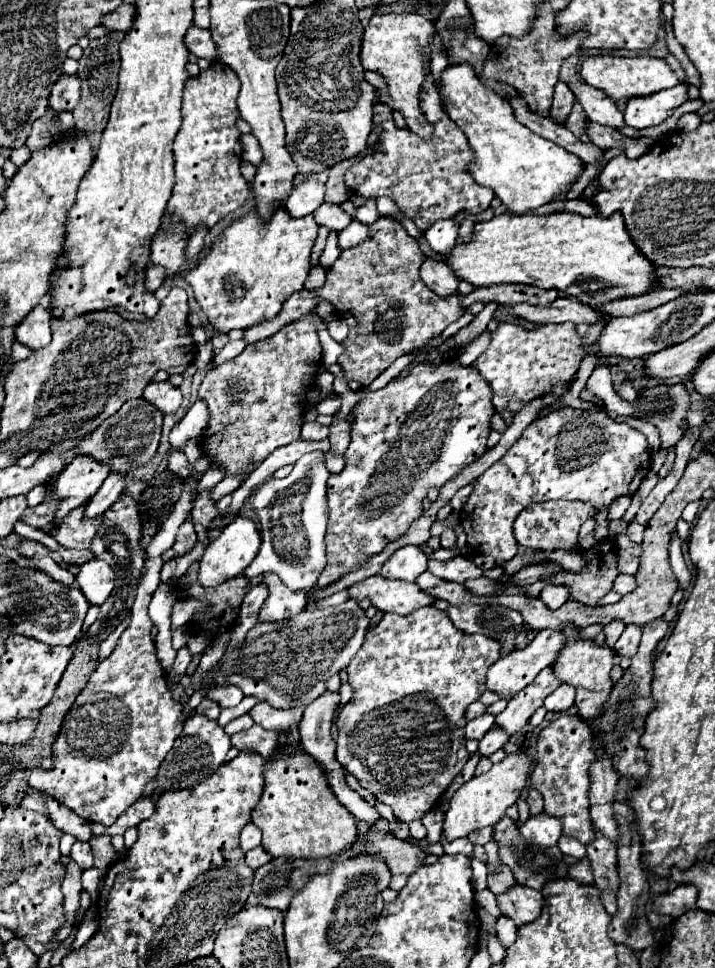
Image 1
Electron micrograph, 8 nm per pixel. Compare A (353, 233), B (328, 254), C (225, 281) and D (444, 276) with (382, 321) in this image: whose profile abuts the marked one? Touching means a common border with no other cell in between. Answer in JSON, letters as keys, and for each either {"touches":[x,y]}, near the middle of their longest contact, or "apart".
{"A":{"touches":[359,243]},"B":{"touches":[335,261]},"C":{"touches":[279,311]},"D":{"touches":[429,287]}}

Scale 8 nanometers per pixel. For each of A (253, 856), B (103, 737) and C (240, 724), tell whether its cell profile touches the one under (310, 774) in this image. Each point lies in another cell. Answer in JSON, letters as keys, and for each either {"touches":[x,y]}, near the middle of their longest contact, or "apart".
{"A":{"touches":[266,851]},"B":"apart","C":"apart"}

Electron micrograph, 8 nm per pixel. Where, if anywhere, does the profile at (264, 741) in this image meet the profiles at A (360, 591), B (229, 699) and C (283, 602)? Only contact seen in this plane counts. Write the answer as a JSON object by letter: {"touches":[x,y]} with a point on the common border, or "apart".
{"A":"apart","B":"apart","C":"apart"}

